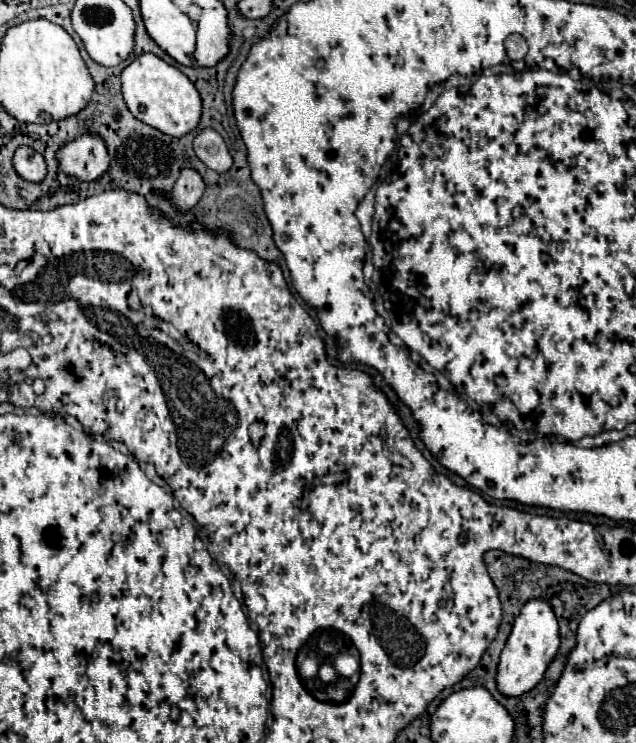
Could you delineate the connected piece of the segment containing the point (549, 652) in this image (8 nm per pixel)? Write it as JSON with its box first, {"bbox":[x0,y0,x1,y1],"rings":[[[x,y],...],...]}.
{"bbox":[496,600,560,696],"rings":[[[530,600],[528,604],[524,604],[506,640],[506,646],[500,654],[498,672],[496,672],[498,692],[504,696],[522,696],[524,692],[530,692],[544,678],[544,672],[552,662],[552,658],[556,656],[558,646],[560,646],[558,620],[552,608],[548,608],[548,602]]]}

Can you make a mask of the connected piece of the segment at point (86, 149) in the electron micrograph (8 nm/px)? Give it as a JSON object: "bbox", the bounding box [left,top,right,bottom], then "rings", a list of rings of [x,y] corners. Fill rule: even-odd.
{"bbox":[56,132,110,182],"rings":[[[84,132],[80,136],[76,136],[72,142],[66,142],[64,146],[58,148],[56,152],[56,160],[58,160],[58,168],[80,182],[94,182],[100,180],[104,174],[110,172],[110,154],[108,154],[108,146],[104,142],[104,138],[96,132]]]}

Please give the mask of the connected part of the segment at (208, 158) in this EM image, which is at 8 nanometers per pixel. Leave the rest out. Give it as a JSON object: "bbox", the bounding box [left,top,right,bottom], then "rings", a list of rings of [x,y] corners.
{"bbox":[194,128,232,172],"rings":[[[204,128],[196,134],[194,152],[208,168],[216,172],[226,172],[232,166],[232,156],[228,154],[222,136],[212,128]]]}

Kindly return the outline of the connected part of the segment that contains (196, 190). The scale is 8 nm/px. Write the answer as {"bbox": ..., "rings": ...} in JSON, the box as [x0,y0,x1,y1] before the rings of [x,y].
{"bbox":[172,170,204,214],"rings":[[[184,170],[180,174],[180,180],[176,180],[176,184],[174,184],[172,204],[176,206],[176,210],[180,214],[190,212],[198,204],[202,192],[204,192],[204,180],[202,180],[202,176],[198,172]]]}

